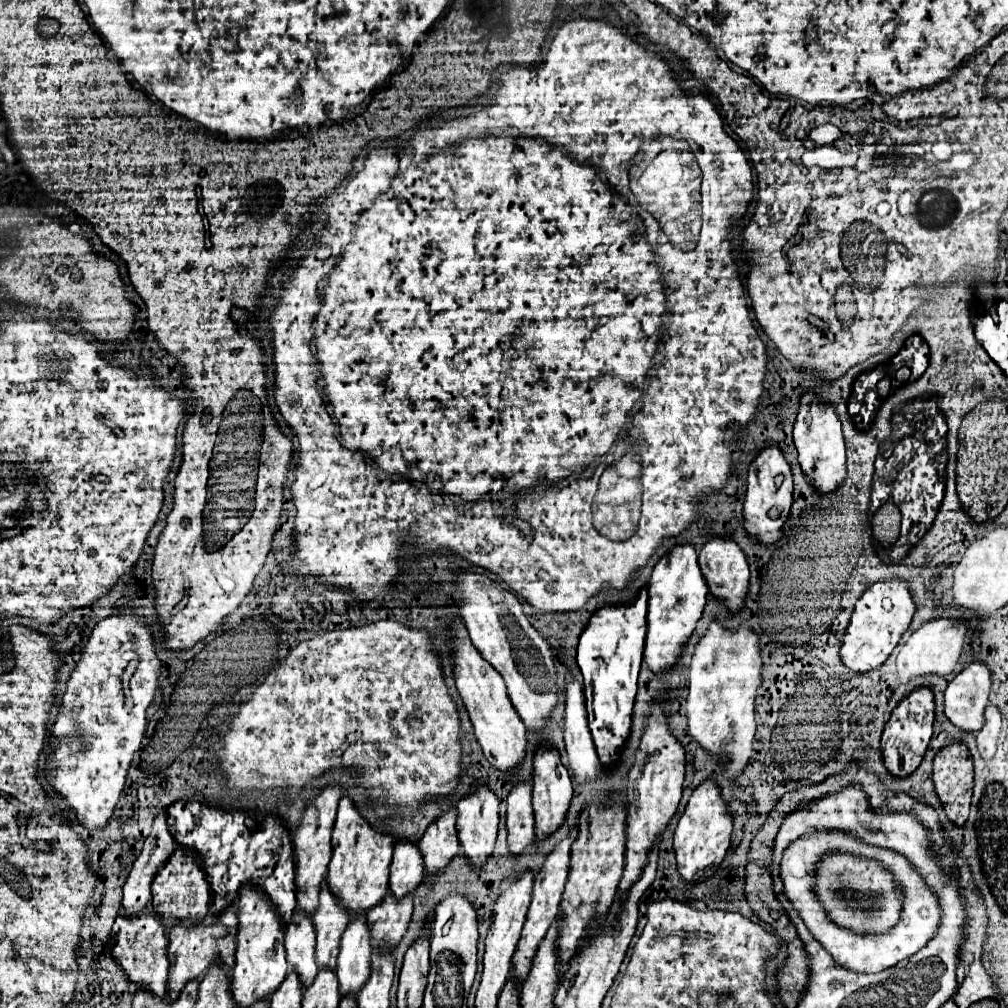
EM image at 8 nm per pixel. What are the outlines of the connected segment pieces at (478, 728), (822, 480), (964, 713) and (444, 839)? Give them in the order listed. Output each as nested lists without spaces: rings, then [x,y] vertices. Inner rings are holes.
[[[455,619],[451,625],[453,645],[455,645],[455,683],[461,693],[461,699],[467,707],[471,723],[475,727],[475,737],[487,757],[487,761],[501,773],[513,773],[519,763],[525,759],[527,751],[527,729],[519,715],[515,713],[503,685],[503,677],[483,661],[481,653],[473,649],[471,639],[467,637],[465,625],[461,619]]]
[[[803,395],[795,431],[793,431],[793,441],[795,441],[795,449],[797,449],[797,463],[799,463],[801,471],[805,473],[809,485],[817,493],[827,495],[827,493],[833,493],[839,487],[843,487],[843,481],[847,477],[845,443],[843,443],[843,433],[841,433],[841,421],[839,421],[833,405],[819,403],[817,395]]]
[[[985,663],[967,665],[945,691],[945,715],[963,731],[979,731],[985,723],[985,707],[991,675]]]
[[[449,807],[443,817],[429,825],[423,839],[419,841],[419,851],[423,853],[423,867],[429,877],[441,873],[453,857],[459,855],[459,839],[455,833],[455,807]]]

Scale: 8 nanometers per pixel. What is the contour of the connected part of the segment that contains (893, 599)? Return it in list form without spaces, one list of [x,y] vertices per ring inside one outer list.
[[[901,579],[881,581],[869,587],[863,593],[863,597],[857,601],[857,607],[851,615],[839,651],[843,665],[849,667],[853,673],[869,673],[879,665],[883,665],[897,647],[901,635],[907,631],[911,617],[915,613],[915,603],[911,599],[907,585],[909,583]]]

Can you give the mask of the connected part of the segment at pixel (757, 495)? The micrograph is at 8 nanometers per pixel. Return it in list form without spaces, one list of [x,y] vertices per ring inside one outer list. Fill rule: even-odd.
[[[767,447],[763,449],[751,463],[749,467],[749,487],[747,487],[747,497],[745,497],[745,511],[743,511],[743,527],[749,537],[759,541],[761,545],[773,545],[781,539],[783,535],[783,523],[789,519],[791,513],[791,503],[793,503],[793,477],[789,463],[785,461],[781,449],[777,447]],[[771,507],[781,507],[783,513],[779,519],[771,519],[767,513]]]

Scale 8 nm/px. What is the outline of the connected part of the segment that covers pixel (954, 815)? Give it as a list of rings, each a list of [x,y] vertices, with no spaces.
[[[963,743],[943,747],[933,761],[933,783],[953,825],[965,825],[973,793],[973,759]]]

